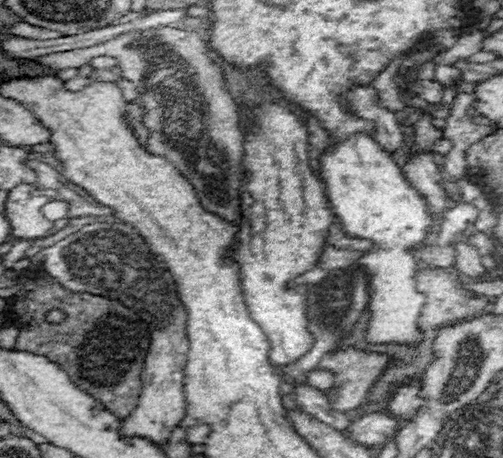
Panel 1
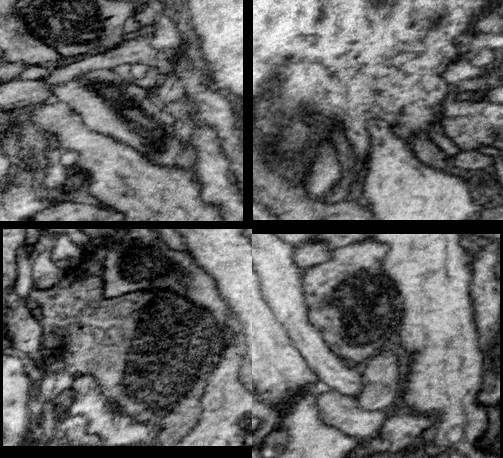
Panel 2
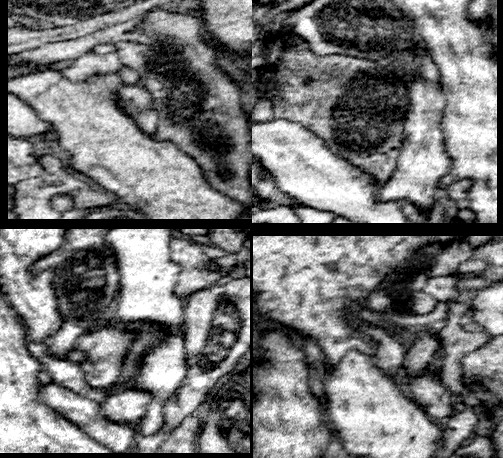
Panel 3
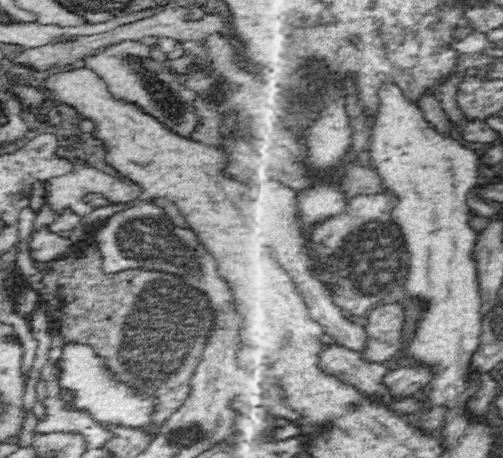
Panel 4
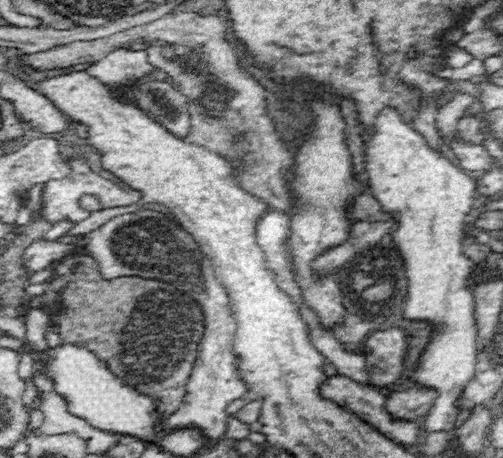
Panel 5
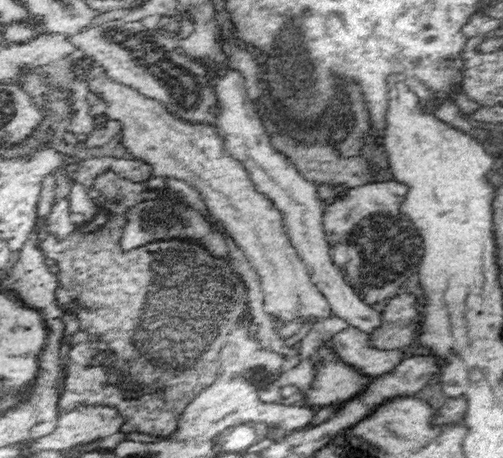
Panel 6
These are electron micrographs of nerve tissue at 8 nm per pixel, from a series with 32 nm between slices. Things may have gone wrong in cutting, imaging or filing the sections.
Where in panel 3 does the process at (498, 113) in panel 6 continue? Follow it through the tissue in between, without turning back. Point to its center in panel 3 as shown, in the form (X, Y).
(438, 402)

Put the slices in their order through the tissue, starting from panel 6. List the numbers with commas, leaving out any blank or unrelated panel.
6, 2, 4, 5, 3, 1

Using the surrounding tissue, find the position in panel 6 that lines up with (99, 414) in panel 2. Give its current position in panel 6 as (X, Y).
(113, 370)

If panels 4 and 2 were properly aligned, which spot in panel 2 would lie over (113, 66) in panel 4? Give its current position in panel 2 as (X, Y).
(87, 97)

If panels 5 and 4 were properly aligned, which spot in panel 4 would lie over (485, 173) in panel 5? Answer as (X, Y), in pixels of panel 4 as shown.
(486, 146)

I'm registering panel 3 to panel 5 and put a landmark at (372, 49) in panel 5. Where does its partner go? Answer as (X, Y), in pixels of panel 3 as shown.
(338, 294)

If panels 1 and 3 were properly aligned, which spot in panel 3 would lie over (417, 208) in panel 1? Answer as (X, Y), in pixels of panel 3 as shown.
(418, 420)

